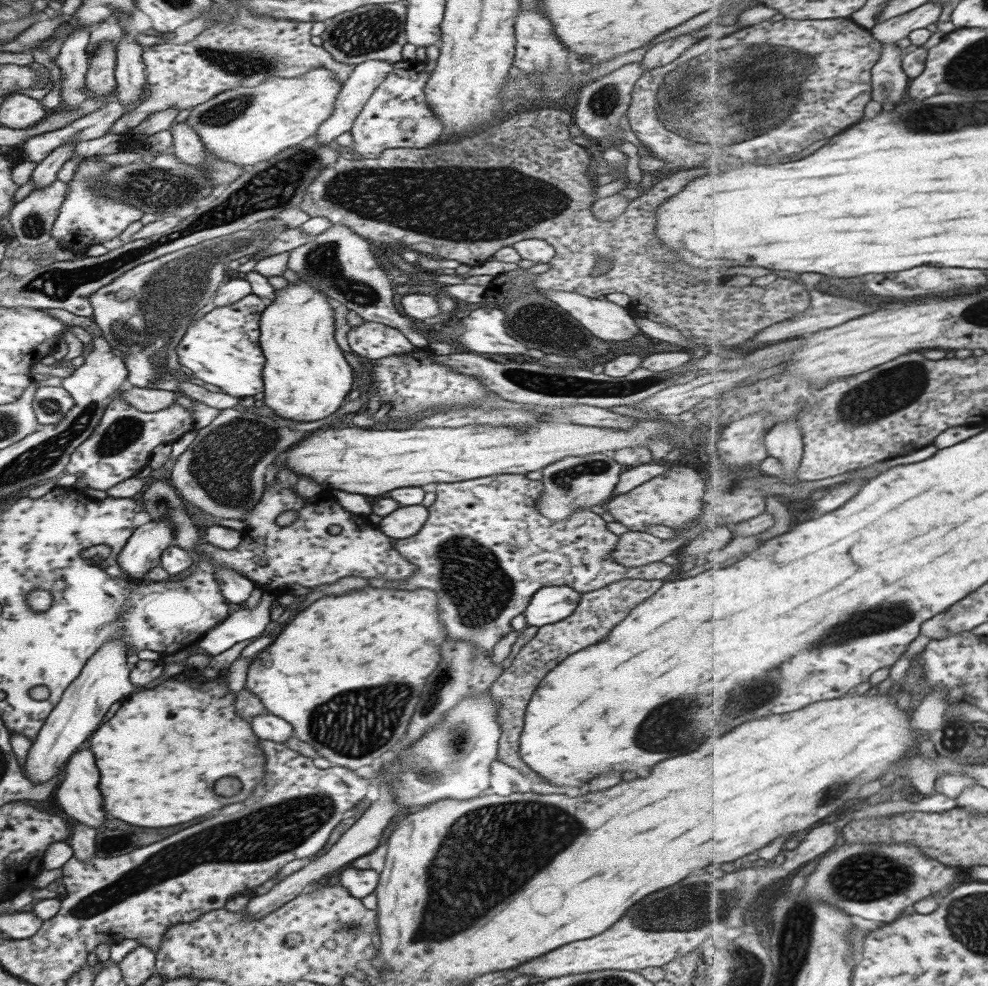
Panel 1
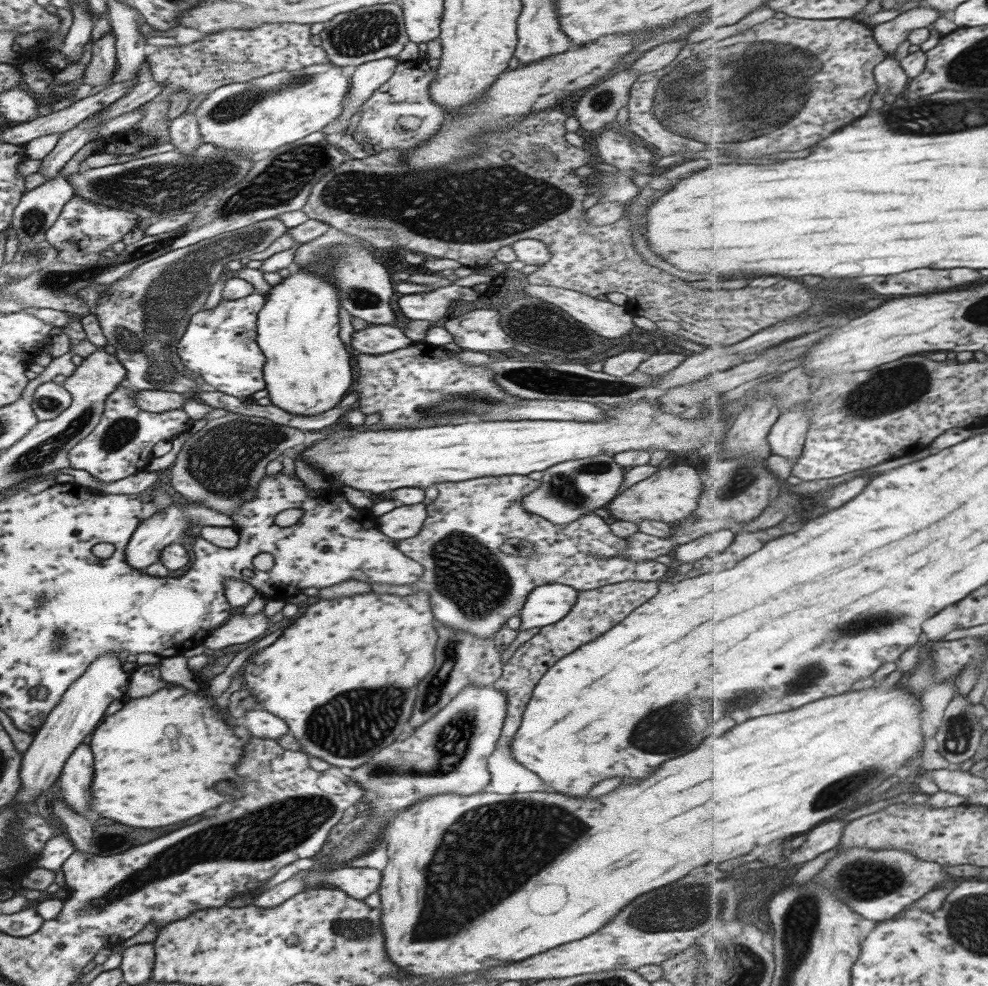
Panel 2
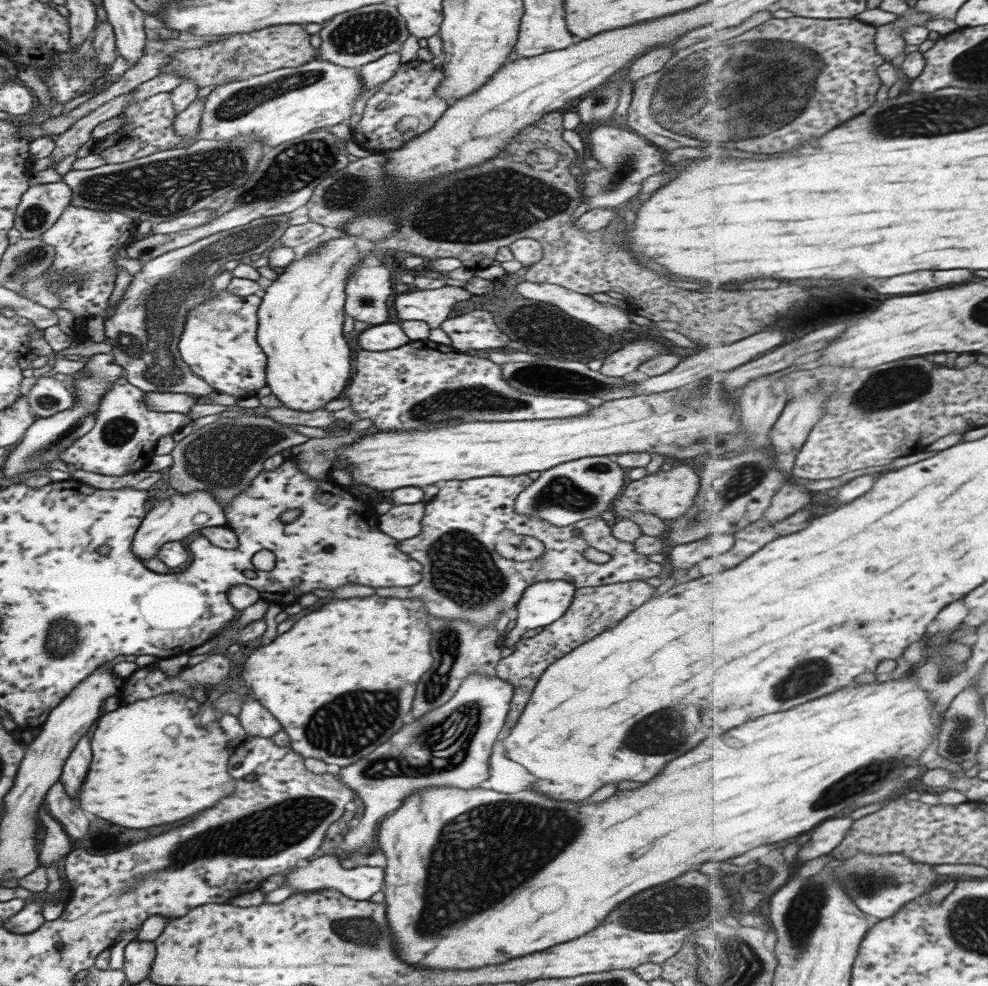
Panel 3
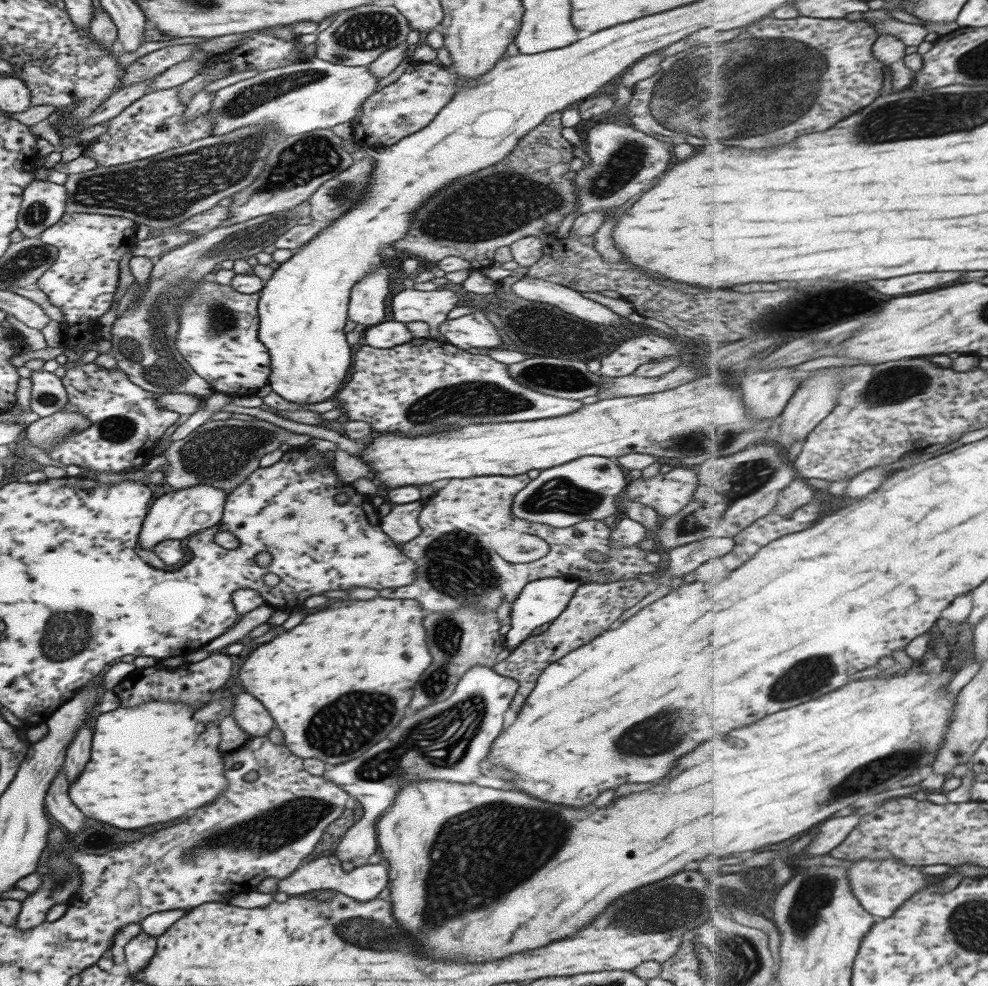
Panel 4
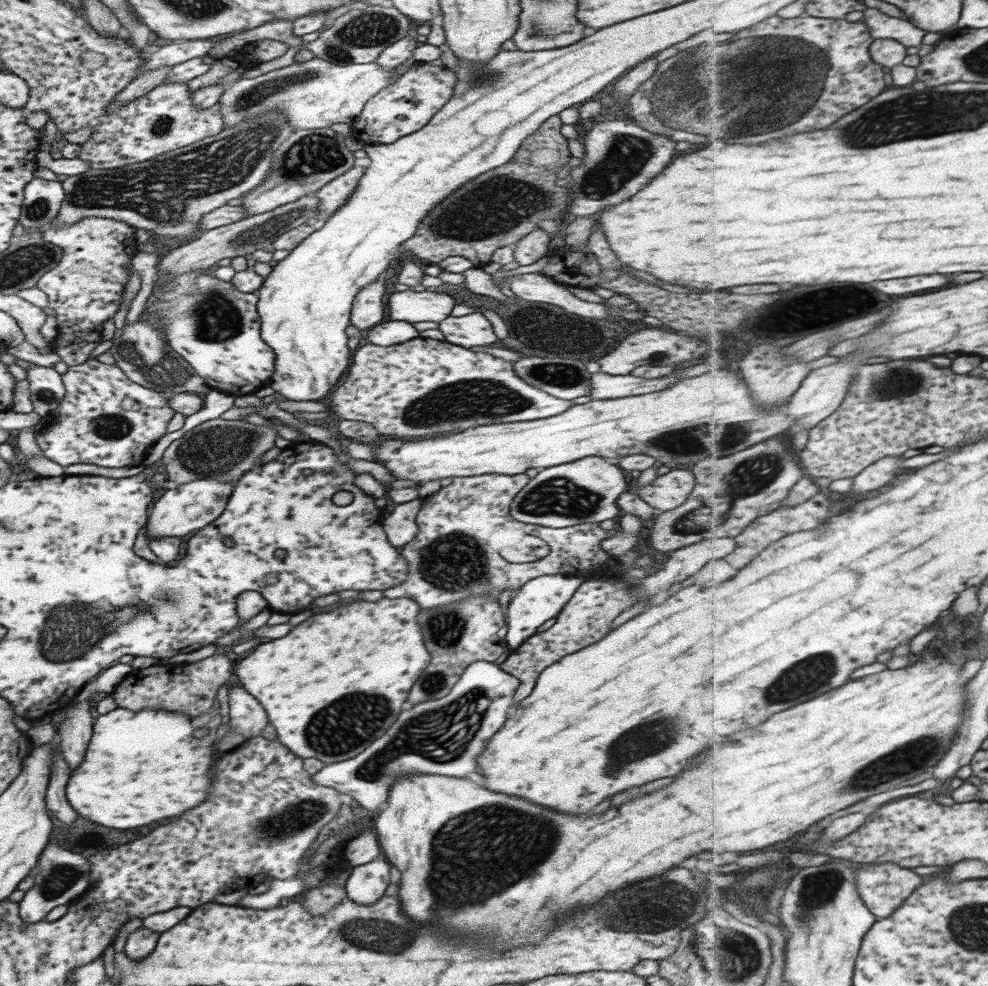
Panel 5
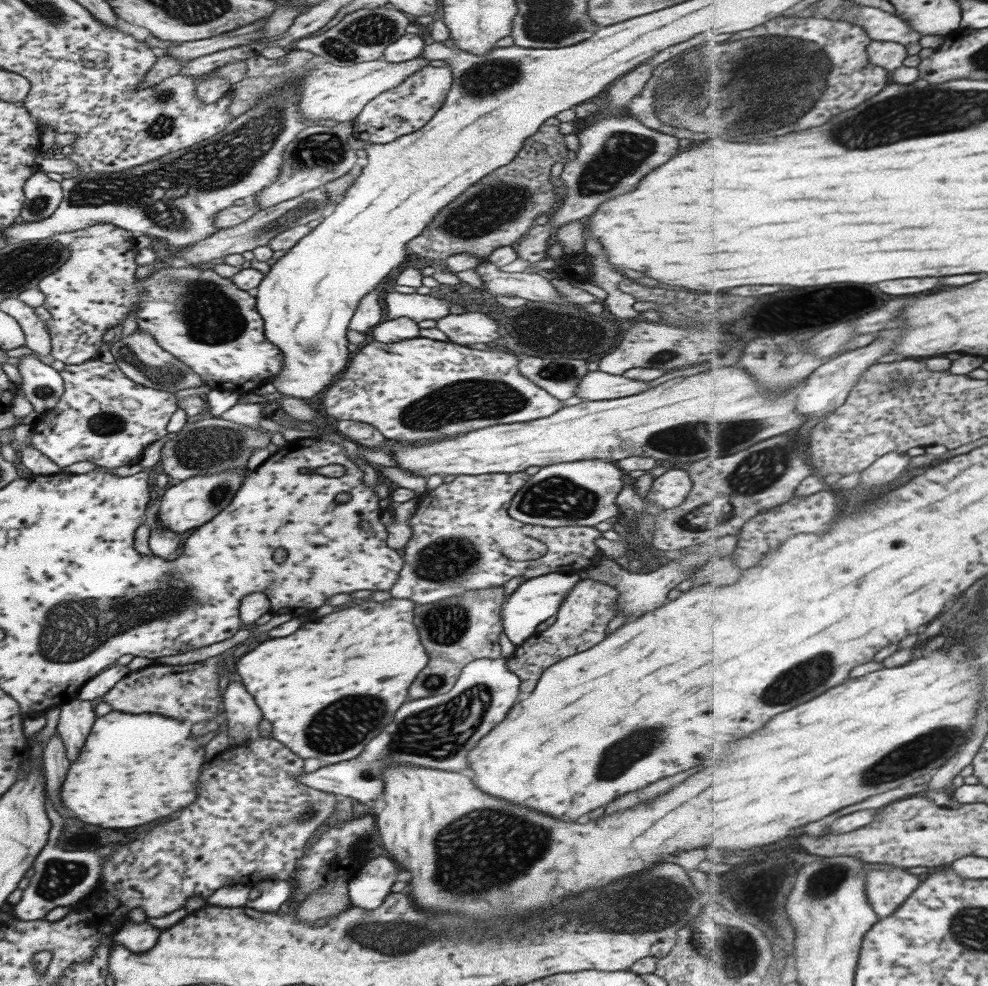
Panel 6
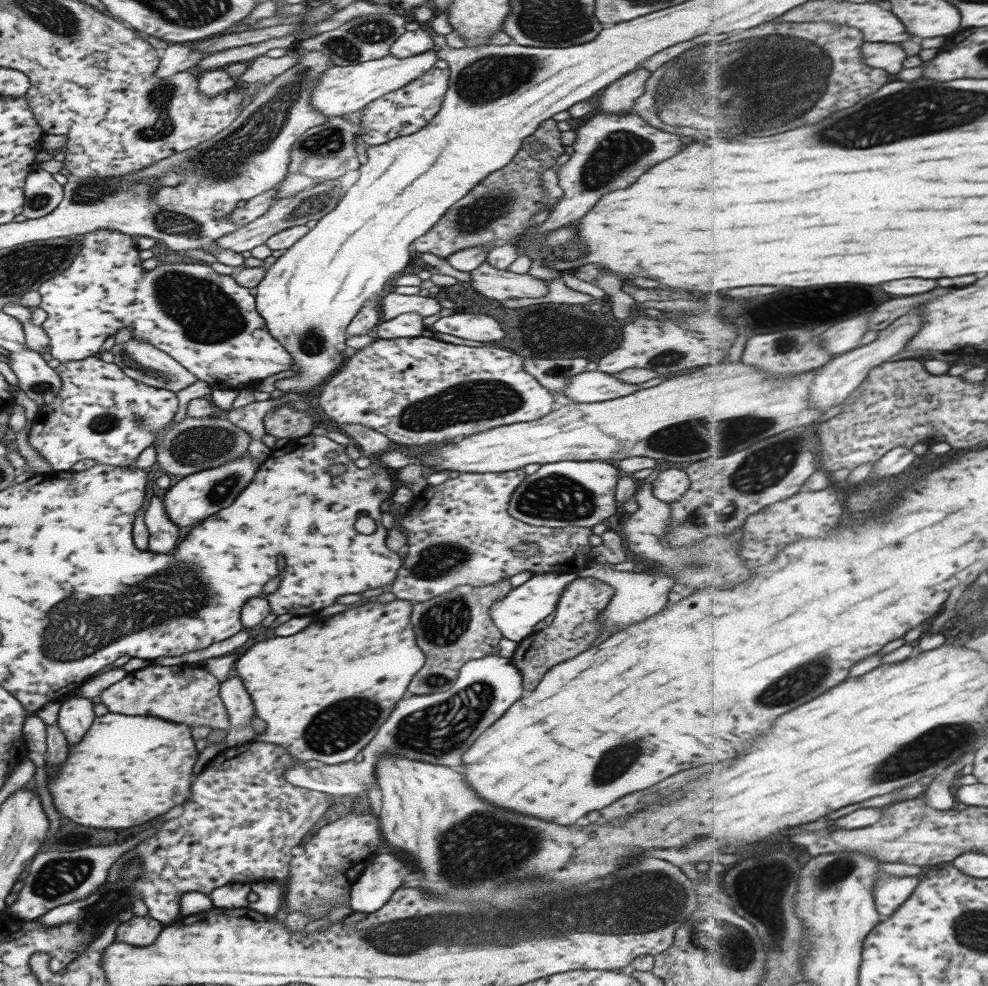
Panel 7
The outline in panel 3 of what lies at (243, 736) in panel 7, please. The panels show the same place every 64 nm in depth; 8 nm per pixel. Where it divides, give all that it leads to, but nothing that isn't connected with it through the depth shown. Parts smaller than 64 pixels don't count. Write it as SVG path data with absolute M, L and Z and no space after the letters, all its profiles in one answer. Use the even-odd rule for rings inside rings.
M251 698L244 700L241 704L237 720L241 728L247 732L247 737L269 738L281 729L277 720L273 720L273 716Z

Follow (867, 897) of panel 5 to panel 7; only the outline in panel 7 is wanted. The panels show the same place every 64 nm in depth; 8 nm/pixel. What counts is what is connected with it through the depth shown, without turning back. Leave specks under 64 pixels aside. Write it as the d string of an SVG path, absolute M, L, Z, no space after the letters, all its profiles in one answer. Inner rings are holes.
M881 872L873 895L876 896L876 906L883 918L893 916L900 909L900 905L912 897L911 894L915 892L917 886L919 886L917 875L898 878Z

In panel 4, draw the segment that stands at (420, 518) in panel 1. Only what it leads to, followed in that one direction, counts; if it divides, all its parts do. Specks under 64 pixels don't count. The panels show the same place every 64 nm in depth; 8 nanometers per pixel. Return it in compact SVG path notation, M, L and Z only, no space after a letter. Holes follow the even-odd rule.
M421 502L393 506L391 512L381 518L379 526L397 546L400 546L413 540L420 533L420 526L417 524L417 514L420 510Z

